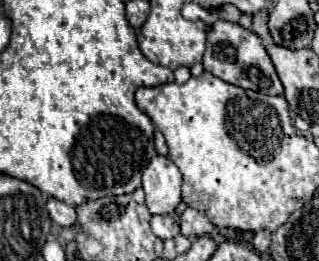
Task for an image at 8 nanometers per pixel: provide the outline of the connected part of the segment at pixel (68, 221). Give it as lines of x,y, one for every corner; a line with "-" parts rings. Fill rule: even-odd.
50,199
48,201
48,213
50,213
52,221
56,221
62,227
72,227
76,223
76,209
66,205
64,201

